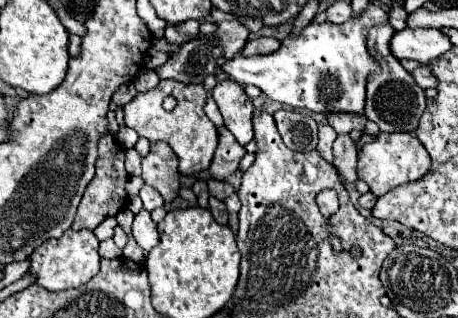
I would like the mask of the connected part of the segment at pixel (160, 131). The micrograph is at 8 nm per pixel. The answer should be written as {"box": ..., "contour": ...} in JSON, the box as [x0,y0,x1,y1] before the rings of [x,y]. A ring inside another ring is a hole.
{"box":[125,79,217,177],"contour":[[[173,79],[161,81],[155,89],[137,93],[125,107],[125,125],[135,129],[141,137],[153,141],[165,141],[173,147],[179,157],[179,173],[195,177],[197,173],[209,169],[213,153],[217,149],[217,129],[203,113],[207,91],[203,85],[181,85]],[[167,95],[177,97],[177,107],[173,111],[163,109],[163,99]]]}

